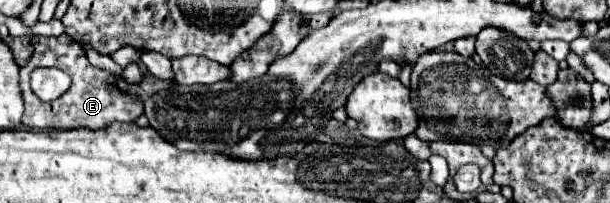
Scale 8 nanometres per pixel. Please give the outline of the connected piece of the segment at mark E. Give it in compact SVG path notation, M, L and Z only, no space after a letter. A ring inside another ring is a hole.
M65 33L59 37L33 37L33 57L25 67L21 67L21 93L25 101L25 113L23 113L23 125L45 131L45 129L103 129L115 121L133 123L143 113L143 103L149 99L149 95L157 93L157 77L149 71L143 73L143 79L139 83L127 83L119 75L111 75L105 69L93 67L79 43L73 43ZM35 67L57 67L71 75L71 87L65 91L57 101L43 103L39 101L31 87L29 87L29 73Z

